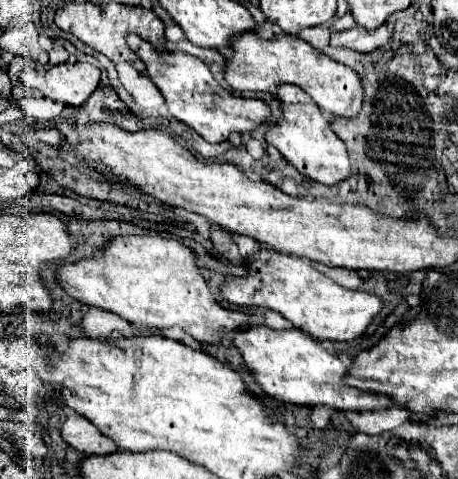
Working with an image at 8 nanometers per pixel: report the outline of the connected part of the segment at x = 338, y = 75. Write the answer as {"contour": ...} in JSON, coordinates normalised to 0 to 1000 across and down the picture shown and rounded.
{"contour":[[[531,69],[531,77],[513,77],[509,81],[509,106],[513,115],[496,127],[496,144],[491,144],[491,165],[496,173],[517,186],[517,190],[587,190],[587,194],[605,194],[609,177],[635,173],[657,182],[701,228],[736,240],[736,244],[775,244],[788,236],[793,223],[793,198],[797,186],[788,177],[788,165],[779,157],[775,144],[766,144],[762,136],[749,136],[740,127],[727,127],[718,115],[692,111],[688,98],[679,98],[670,86],[648,81],[648,77],[622,77],[622,73],[600,73],[596,81],[570,81],[561,69]]]}

